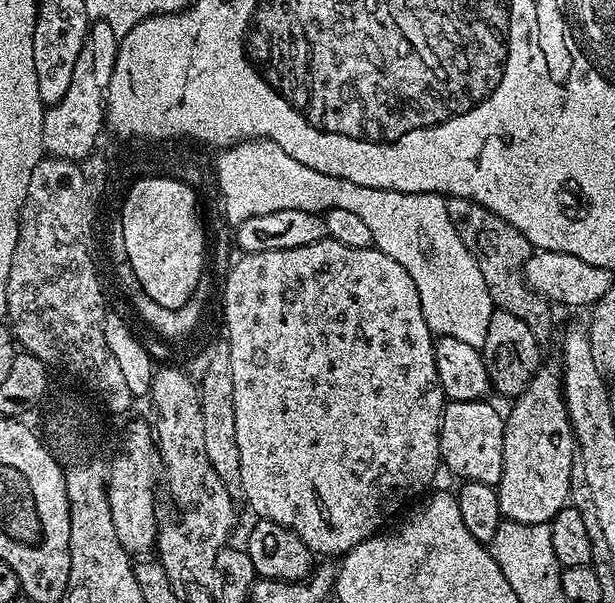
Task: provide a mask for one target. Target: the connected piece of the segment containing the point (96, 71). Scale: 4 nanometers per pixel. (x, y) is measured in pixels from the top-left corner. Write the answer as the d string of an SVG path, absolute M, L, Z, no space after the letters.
M98 28L94 31L94 39L90 40L88 51L81 55L80 63L77 63L73 87L70 87L64 106L58 107L49 115L48 121L41 123L41 137L50 156L82 161L81 159L94 153L97 145L93 139L97 132L97 124L100 123L100 118L107 115L107 112L98 106L98 102L101 99L101 88L109 77L107 72L112 67L112 62L112 36L106 34L104 28Z

